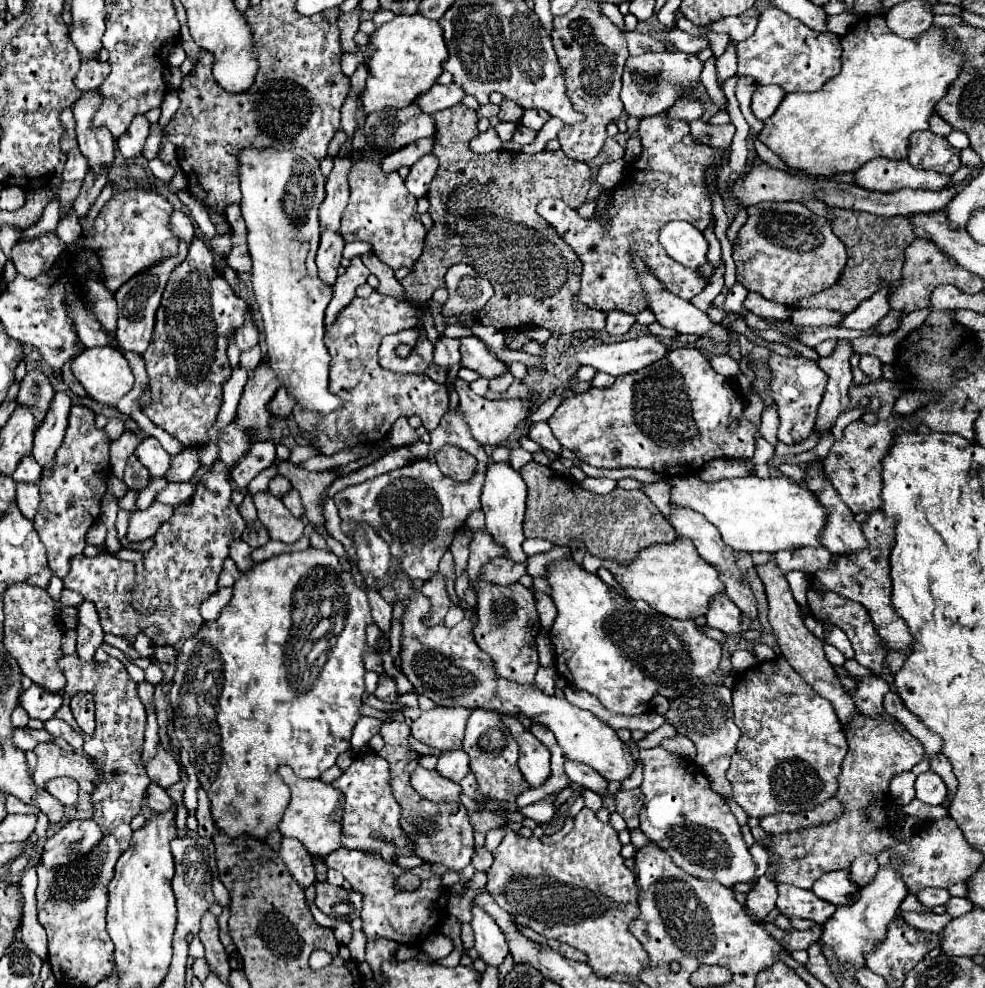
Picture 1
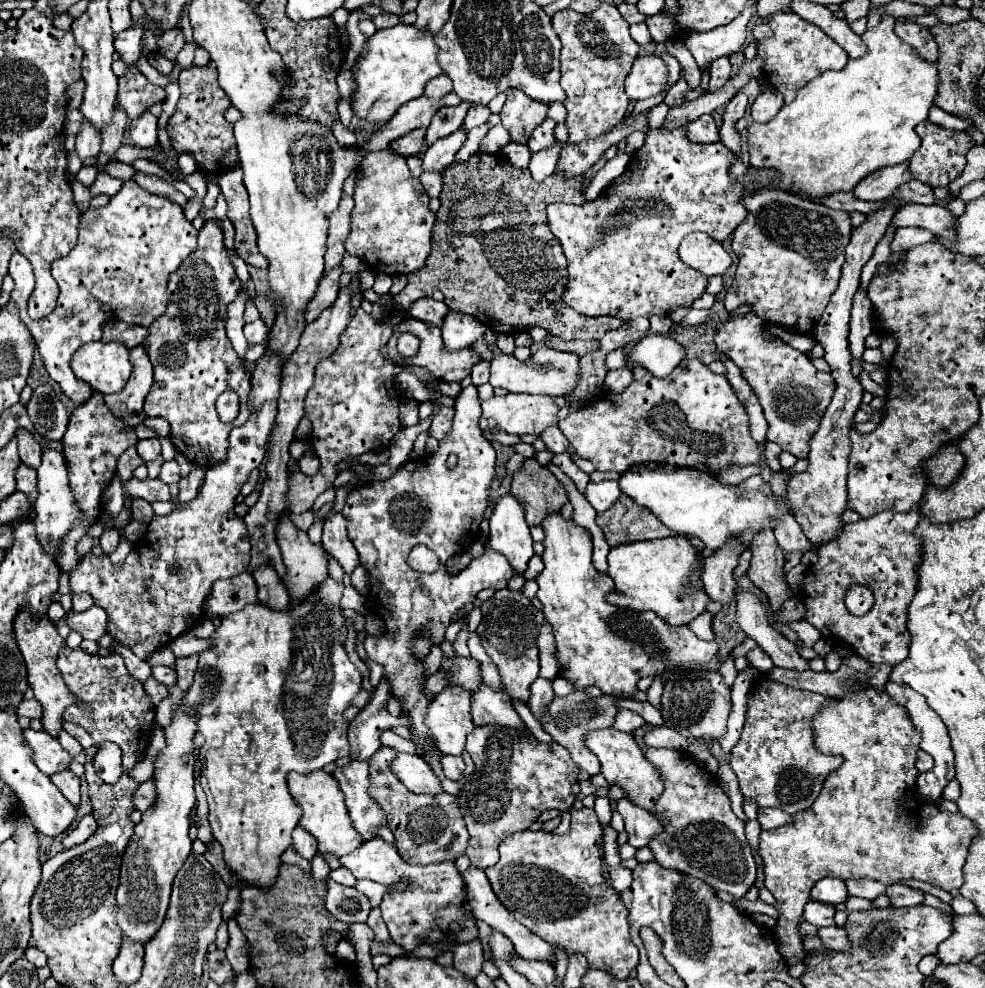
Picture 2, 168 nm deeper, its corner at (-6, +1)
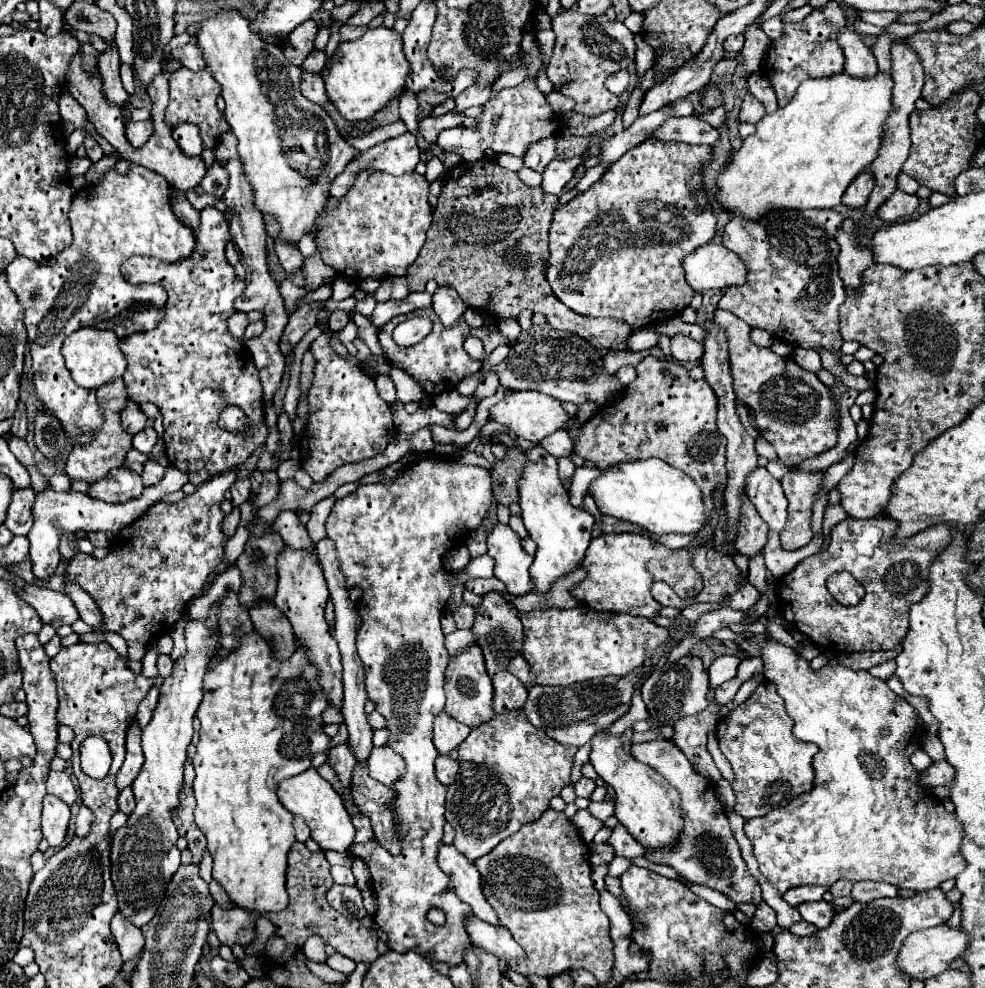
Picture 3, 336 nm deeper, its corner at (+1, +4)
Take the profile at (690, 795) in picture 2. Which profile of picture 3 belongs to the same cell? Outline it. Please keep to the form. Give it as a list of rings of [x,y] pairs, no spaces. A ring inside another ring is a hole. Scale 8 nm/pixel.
[[[651,740],[643,744],[633,744],[631,746],[631,756],[637,762],[643,762],[651,768],[655,768],[659,774],[663,774],[669,784],[673,784],[681,792],[681,812],[685,820],[685,828],[677,840],[677,844],[657,850],[657,852],[645,852],[645,856],[657,864],[667,864],[679,872],[679,876],[695,882],[709,886],[727,898],[731,898],[735,904],[759,904],[763,902],[761,896],[761,886],[759,882],[751,876],[737,840],[731,834],[729,820],[725,816],[725,810],[721,802],[715,796],[715,790],[707,778],[697,774],[693,766],[689,764],[687,756],[677,748],[673,740]]]

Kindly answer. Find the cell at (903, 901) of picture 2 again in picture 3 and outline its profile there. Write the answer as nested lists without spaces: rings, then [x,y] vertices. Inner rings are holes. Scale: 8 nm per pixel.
[[[863,880],[863,882],[855,882],[851,890],[851,898],[855,902],[871,902],[883,896],[897,896],[897,886],[887,884],[887,882]]]

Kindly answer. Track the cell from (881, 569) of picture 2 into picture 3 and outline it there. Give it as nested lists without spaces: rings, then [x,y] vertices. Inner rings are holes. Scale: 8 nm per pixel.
[[[845,518],[841,520],[833,532],[827,548],[821,552],[801,560],[789,574],[781,578],[779,586],[779,598],[783,604],[779,604],[779,610],[787,624],[795,624],[799,632],[809,636],[814,644],[831,652],[861,652],[861,650],[893,650],[899,642],[903,642],[907,634],[907,614],[909,606],[913,602],[921,602],[925,598],[925,592],[929,592],[929,562],[945,550],[945,546],[953,538],[953,530],[957,526],[953,524],[937,524],[931,526],[911,538],[897,538],[895,536],[895,522],[889,518],[869,518],[869,520],[857,520],[857,518]],[[835,572],[849,572],[853,574],[865,588],[865,598],[851,608],[845,608],[837,604],[835,598],[831,598],[825,582]]]

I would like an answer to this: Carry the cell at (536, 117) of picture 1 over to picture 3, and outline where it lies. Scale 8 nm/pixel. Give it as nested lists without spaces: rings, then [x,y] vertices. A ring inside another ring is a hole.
[[[555,136],[531,144],[527,154],[523,156],[523,162],[525,162],[527,168],[543,174],[545,166],[553,160],[553,156],[555,156]]]

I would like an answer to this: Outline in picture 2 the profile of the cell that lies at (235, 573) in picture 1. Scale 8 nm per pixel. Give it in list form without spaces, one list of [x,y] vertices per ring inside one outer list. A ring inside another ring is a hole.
[[[246,571],[226,581],[216,581],[212,587],[212,593],[208,595],[204,603],[206,615],[218,615],[224,617],[228,613],[240,611],[248,603],[256,603],[256,581]]]

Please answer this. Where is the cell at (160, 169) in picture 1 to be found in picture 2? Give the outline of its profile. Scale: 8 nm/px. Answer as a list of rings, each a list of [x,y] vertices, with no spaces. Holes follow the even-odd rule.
[[[182,153],[178,157],[178,167],[180,167],[180,173],[184,173],[184,175],[190,175],[196,171],[196,163],[194,163],[192,155],[188,155],[188,153]]]

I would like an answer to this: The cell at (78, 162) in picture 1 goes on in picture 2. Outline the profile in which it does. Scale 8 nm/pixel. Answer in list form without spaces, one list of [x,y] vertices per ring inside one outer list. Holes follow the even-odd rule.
[[[88,121],[82,123],[82,127],[76,135],[76,153],[82,163],[100,153],[100,131],[94,129]]]

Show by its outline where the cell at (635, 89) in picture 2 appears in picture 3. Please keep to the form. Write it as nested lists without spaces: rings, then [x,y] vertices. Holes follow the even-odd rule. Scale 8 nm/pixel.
[[[619,70],[617,74],[611,74],[611,76],[607,78],[605,86],[607,86],[607,90],[609,90],[611,94],[619,96],[619,94],[623,94],[623,92],[627,90],[627,86],[629,86],[629,80],[631,80],[629,72],[627,72],[627,70]]]

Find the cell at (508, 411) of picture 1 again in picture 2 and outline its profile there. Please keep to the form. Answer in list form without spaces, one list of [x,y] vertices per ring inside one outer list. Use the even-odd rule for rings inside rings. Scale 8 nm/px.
[[[508,393],[504,397],[482,401],[482,411],[486,419],[496,421],[500,431],[512,435],[540,435],[546,427],[558,423],[558,405],[552,401],[552,397],[546,395]]]

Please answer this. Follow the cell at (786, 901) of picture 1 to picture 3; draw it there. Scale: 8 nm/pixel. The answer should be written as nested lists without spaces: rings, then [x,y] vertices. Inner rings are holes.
[[[825,900],[805,902],[797,910],[803,916],[803,920],[807,920],[809,924],[813,924],[817,928],[827,928],[831,924],[831,920],[833,920],[833,914],[835,914],[833,906],[829,902],[825,902]]]

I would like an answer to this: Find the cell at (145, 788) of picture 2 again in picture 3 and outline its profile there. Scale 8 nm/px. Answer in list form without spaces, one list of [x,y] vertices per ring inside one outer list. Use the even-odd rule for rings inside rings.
[[[127,786],[121,794],[119,794],[119,812],[123,812],[123,814],[133,814],[133,810],[135,810],[135,796],[133,796],[133,790],[131,790],[131,786]]]

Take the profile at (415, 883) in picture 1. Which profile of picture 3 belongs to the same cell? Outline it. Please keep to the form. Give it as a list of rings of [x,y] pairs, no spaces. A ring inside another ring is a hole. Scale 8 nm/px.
[[[355,858],[355,860],[353,860],[353,866],[351,866],[351,870],[353,870],[355,878],[357,878],[357,886],[359,886],[360,890],[370,886],[371,876],[363,860]]]

